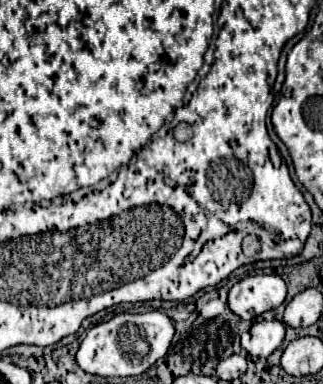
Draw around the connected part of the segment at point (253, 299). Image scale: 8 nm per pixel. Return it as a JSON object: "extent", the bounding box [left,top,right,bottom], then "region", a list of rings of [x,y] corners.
{"extent":[229,275,287,315],"region":[[[251,275],[229,289],[229,309],[243,315],[261,315],[285,301],[287,287],[279,275]]]}

